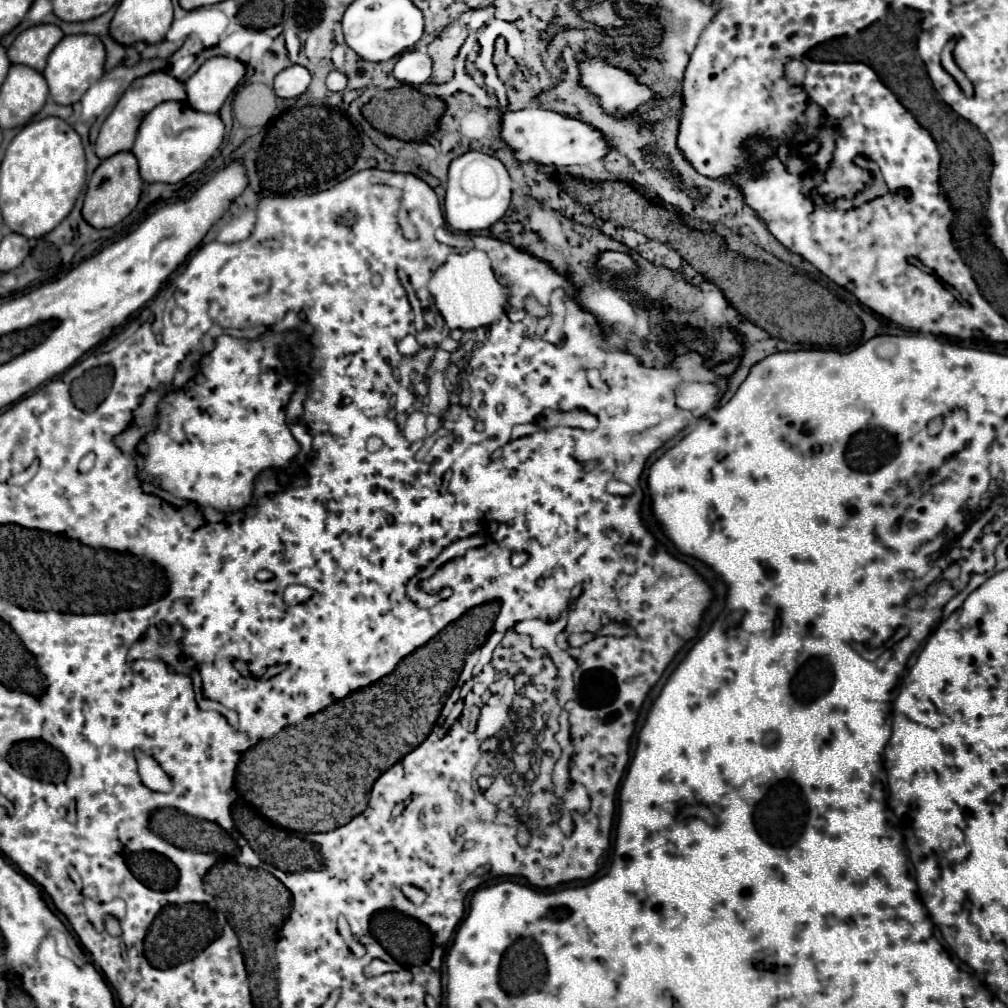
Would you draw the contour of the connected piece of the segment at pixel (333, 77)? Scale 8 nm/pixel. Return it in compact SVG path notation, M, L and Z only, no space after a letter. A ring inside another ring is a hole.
M332 71L330 75L328 75L328 79L326 79L326 85L328 85L328 89L330 91L342 91L342 89L346 89L346 75L344 73L340 73L340 71Z

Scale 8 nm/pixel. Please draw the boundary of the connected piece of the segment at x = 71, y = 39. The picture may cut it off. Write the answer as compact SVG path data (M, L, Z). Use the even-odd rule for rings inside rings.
M66 35L48 57L48 65L44 69L44 77L50 87L50 95L60 105L72 105L80 101L80 97L90 89L94 81L98 81L104 75L104 63L106 63L106 49L96 35Z

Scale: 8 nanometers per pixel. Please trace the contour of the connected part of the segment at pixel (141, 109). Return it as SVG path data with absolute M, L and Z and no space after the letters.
M154 71L146 77L132 81L132 85L124 91L120 101L114 105L112 113L106 117L106 121L100 127L100 135L98 135L98 141L96 141L96 155L100 159L108 159L114 153L130 151L132 145L134 145L134 139L136 139L136 131L138 131L144 115L148 111L152 111L162 101L186 101L184 85L176 77L172 77L166 71Z

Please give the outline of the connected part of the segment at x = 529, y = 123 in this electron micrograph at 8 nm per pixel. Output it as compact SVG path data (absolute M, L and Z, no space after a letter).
M526 107L516 113L504 113L502 117L502 139L516 151L518 161L534 161L538 165L568 167L588 165L604 159L610 153L610 143L604 133L580 119L572 119L542 107Z

